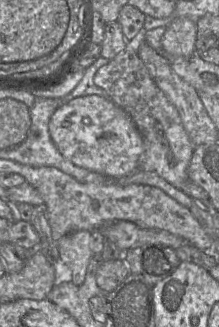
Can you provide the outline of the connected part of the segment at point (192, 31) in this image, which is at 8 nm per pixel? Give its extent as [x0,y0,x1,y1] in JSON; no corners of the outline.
[162,18,196,58]

